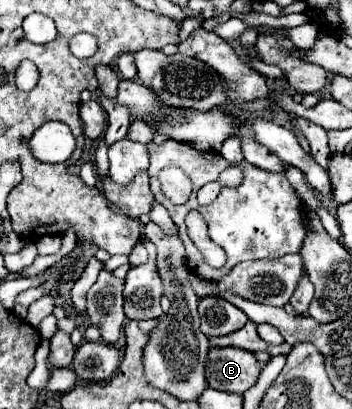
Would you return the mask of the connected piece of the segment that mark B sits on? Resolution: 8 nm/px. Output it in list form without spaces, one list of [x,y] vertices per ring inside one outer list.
[[[224,347],[224,349],[210,349],[208,353],[206,381],[210,387],[218,391],[244,393],[258,381],[258,375],[260,375],[260,363],[250,351]]]

